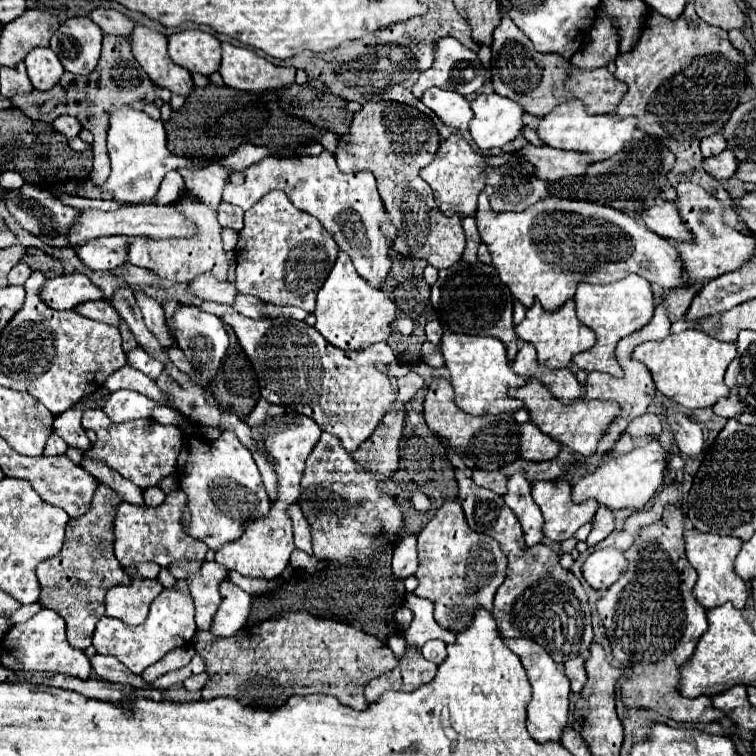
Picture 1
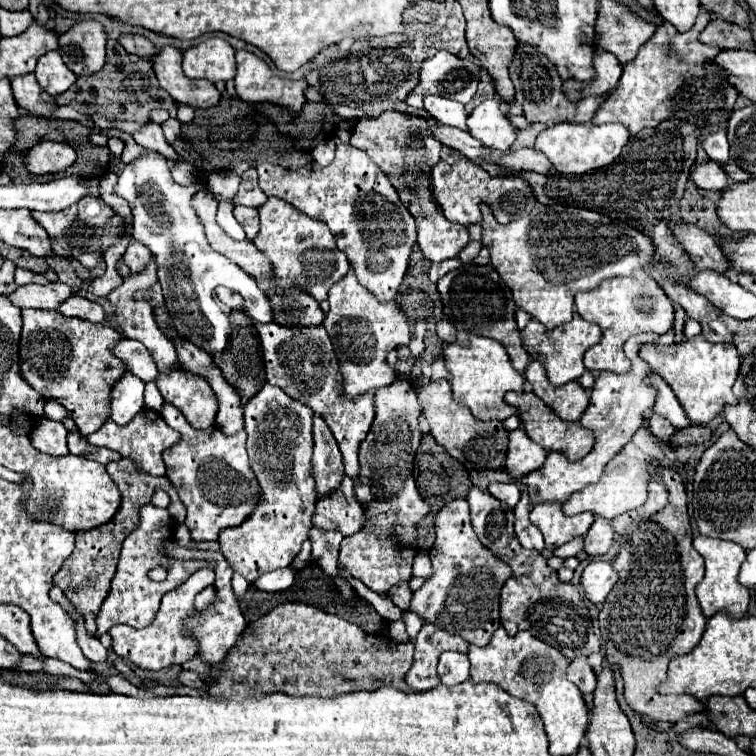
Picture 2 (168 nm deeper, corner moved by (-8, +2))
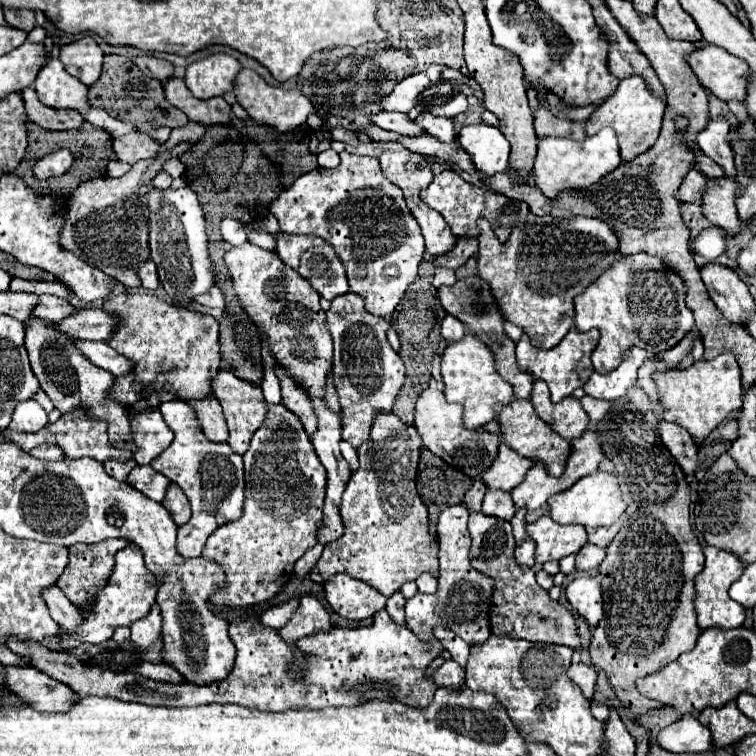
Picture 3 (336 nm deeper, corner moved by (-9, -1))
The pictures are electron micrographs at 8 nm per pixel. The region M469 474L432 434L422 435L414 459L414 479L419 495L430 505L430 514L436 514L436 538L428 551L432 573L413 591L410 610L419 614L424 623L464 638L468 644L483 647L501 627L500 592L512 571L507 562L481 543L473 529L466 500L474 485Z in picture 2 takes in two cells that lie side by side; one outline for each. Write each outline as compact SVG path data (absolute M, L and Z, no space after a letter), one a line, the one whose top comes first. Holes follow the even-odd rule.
M423 434L414 459L414 479L419 495L430 505L430 514L436 514L442 506L455 499L466 499L471 490L469 471L458 460L451 457L432 434Z
M455 499L436 512L434 532L435 543L428 551L432 573L417 591L413 591L410 610L419 614L424 623L431 623L448 634L464 638L468 644L478 647L487 646L497 629L501 627L500 592L512 575L511 567L491 549L484 546L477 537L470 518L470 506L466 499Z

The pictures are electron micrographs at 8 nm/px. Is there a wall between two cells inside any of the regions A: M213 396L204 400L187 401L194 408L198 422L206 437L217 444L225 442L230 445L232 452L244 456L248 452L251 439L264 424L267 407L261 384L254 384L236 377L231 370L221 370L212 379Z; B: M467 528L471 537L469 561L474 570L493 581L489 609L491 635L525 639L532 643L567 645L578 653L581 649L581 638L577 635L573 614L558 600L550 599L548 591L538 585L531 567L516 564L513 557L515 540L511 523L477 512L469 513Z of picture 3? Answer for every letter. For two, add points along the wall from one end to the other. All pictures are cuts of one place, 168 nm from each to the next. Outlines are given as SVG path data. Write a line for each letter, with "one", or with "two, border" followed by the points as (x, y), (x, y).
A: two, border (213, 395), (222, 409), (222, 414), (227, 424), (227, 441)
B: one

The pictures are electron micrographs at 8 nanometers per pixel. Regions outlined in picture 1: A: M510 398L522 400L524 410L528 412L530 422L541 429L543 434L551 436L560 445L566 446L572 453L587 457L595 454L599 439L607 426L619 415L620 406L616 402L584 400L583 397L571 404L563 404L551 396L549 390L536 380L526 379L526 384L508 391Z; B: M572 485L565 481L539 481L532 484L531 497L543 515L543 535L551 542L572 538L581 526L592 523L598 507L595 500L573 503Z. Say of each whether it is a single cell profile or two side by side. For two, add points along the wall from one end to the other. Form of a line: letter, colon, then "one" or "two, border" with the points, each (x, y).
A: one
B: one

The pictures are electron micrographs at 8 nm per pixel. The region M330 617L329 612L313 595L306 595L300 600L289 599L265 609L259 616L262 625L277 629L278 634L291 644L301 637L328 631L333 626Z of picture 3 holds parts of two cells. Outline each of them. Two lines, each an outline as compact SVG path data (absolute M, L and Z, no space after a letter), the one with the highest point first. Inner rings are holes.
M306 595L299 602L300 606L293 613L290 622L278 630L278 634L291 644L301 637L328 631L333 626L329 612L316 597Z
M298 598L289 599L285 603L281 603L262 612L259 618L262 625L272 627L273 629L283 629L283 626L290 622L292 615L300 606Z

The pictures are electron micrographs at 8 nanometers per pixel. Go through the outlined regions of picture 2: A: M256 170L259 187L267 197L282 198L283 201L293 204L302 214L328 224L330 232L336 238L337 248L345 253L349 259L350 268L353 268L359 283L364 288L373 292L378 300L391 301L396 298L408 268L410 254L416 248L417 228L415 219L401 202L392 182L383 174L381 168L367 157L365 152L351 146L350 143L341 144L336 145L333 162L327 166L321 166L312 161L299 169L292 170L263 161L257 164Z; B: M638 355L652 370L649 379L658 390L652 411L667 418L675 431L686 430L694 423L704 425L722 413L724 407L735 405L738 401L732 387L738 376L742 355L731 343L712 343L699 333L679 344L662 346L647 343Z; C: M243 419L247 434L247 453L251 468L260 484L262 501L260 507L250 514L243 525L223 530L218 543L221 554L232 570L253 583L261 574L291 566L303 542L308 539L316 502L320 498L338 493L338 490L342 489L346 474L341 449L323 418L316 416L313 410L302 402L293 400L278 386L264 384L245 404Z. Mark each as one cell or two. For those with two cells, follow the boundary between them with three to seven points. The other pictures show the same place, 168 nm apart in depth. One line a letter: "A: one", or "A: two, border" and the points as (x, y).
A: one
B: two, border (652, 373), (656, 373), (668, 385), (681, 403), (687, 417), (693, 423)
C: two, border (315, 415), (312, 420), (311, 477), (318, 498)

